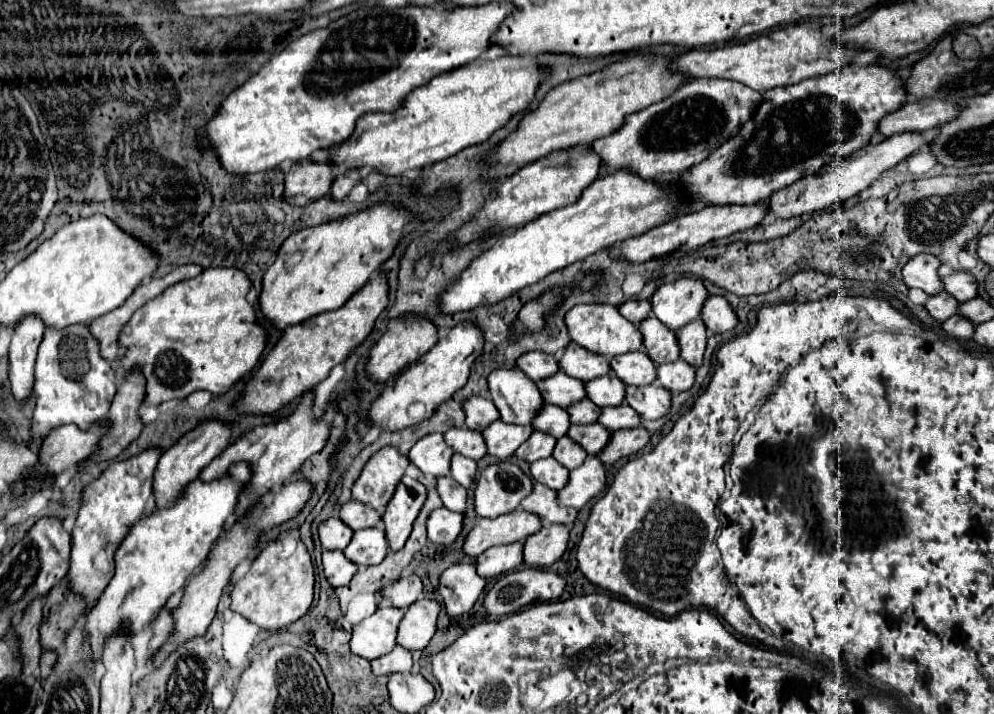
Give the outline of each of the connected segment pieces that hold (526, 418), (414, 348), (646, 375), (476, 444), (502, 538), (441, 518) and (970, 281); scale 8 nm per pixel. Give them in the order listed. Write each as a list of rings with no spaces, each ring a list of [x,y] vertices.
[[[493,370],[487,380],[491,398],[507,424],[531,424],[545,404],[537,384],[521,370]]]
[[[411,312],[411,314],[403,314],[399,318],[393,318],[393,320],[389,320],[385,334],[371,348],[371,358],[369,358],[367,370],[369,370],[373,380],[385,382],[391,374],[397,374],[405,366],[409,366],[411,362],[417,362],[429,348],[435,346],[437,340],[439,340],[437,326],[433,322],[429,322],[425,316],[419,316],[419,314]]]
[[[643,350],[611,358],[611,370],[625,384],[633,386],[653,384],[657,378],[657,364]]]
[[[451,428],[445,432],[445,442],[457,452],[471,460],[481,460],[487,456],[487,446],[481,432],[469,428]]]
[[[513,510],[497,518],[477,518],[475,528],[465,538],[463,550],[477,558],[491,546],[525,542],[525,538],[541,530],[541,526],[541,520],[533,518],[533,514],[525,514],[525,510]]]
[[[443,506],[433,510],[427,520],[427,536],[433,544],[449,546],[463,530],[463,514],[453,514]]]
[[[959,270],[959,272],[953,272],[951,276],[943,278],[943,284],[945,284],[945,290],[949,294],[953,294],[959,302],[967,302],[967,300],[973,300],[977,296],[977,280],[971,272],[965,272],[965,270]]]

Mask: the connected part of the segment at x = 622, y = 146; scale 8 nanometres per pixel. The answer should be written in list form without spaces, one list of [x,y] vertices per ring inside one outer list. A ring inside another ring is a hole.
[[[695,78],[669,98],[629,114],[617,132],[593,142],[593,150],[603,160],[599,176],[619,168],[629,168],[641,178],[681,176],[691,166],[703,162],[717,146],[737,136],[741,126],[753,116],[753,108],[761,104],[761,98],[757,90],[749,90],[749,86],[741,86],[741,82]]]

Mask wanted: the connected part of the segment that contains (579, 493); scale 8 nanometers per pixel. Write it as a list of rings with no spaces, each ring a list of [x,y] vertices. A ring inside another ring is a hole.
[[[587,456],[581,468],[571,470],[569,482],[557,492],[563,506],[581,508],[605,488],[605,464],[597,456]]]

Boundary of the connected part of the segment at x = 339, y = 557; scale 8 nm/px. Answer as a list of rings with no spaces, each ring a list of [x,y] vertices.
[[[323,550],[323,568],[325,568],[325,578],[333,588],[349,584],[353,574],[357,572],[357,564],[349,562],[345,554],[339,550]]]

